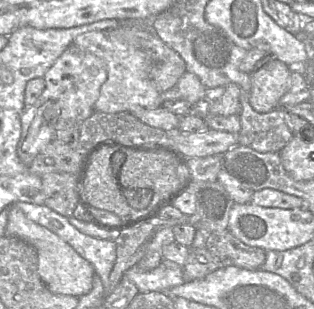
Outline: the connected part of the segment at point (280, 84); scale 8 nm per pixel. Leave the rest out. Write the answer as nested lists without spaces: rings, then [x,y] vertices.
[[[274,59],[249,73],[251,107],[259,113],[268,113],[279,107],[281,97],[290,87],[291,72],[292,67]]]

